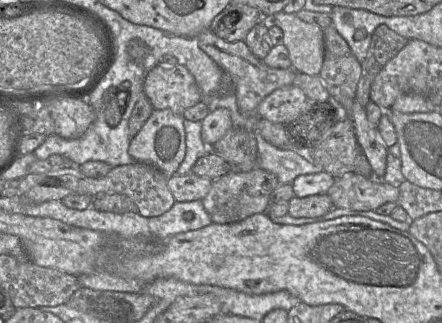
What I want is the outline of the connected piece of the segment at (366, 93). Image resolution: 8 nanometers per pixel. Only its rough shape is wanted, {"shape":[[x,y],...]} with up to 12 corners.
{"shape":[[381,24],[373,31],[356,101],[366,107],[371,84],[409,40]]}

